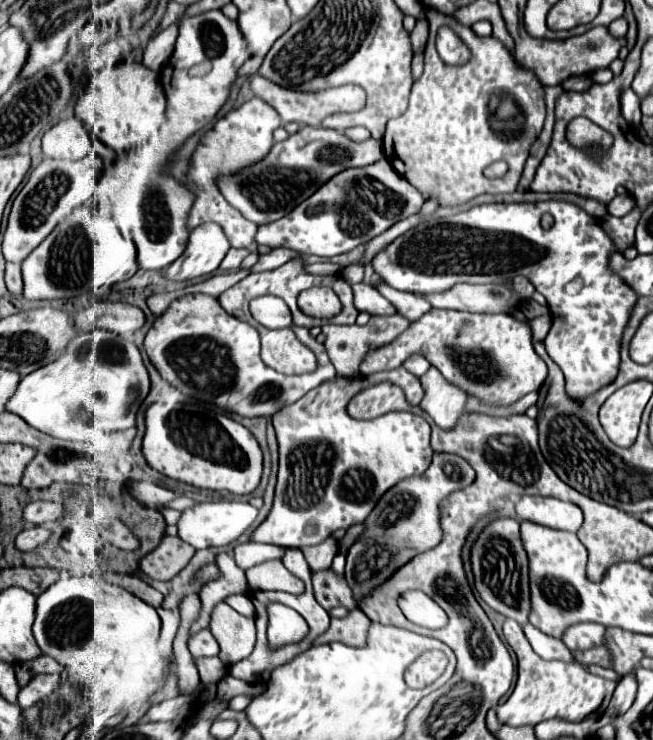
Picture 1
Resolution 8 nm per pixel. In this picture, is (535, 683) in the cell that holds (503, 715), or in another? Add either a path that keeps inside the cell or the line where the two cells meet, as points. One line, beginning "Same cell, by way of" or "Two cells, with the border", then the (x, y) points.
Same cell, by way of (517, 698)

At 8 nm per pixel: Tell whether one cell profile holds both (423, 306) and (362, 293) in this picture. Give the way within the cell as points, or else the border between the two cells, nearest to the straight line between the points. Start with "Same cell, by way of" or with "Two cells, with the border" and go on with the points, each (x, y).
Two cells, with the border (375, 286), (379, 290), (379, 293), (383, 295), (385, 299), (388, 299), (393, 304), (393, 307), (395, 307), (395, 309)

